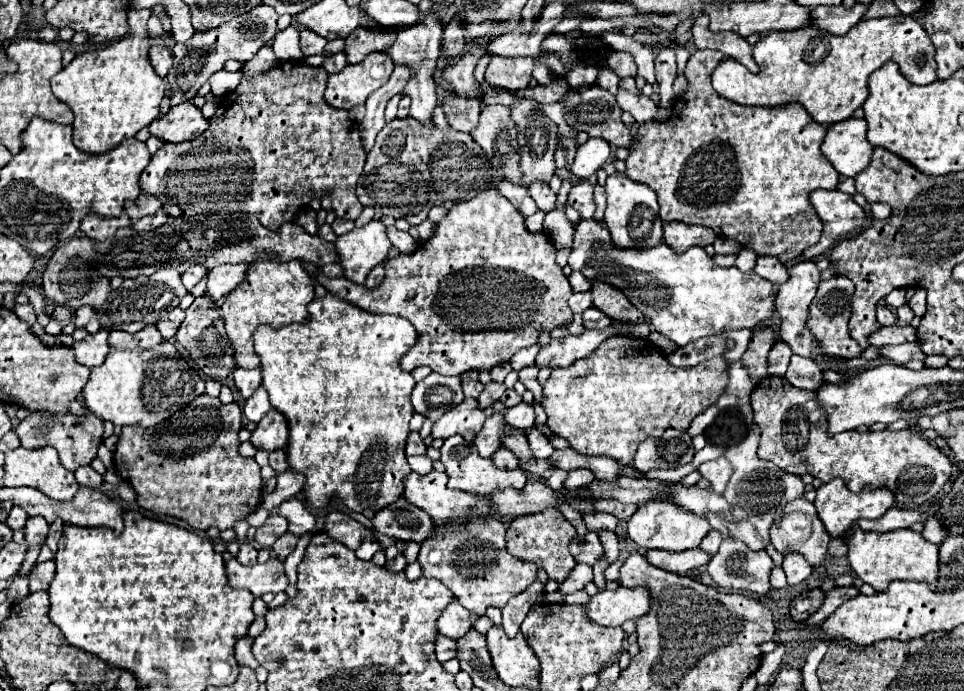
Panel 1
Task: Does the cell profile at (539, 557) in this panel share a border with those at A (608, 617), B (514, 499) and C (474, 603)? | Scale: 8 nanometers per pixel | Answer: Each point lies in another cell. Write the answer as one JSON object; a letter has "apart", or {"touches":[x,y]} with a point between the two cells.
{"A":"apart","B":{"touches":[532,513]},"C":{"touches":[514,555]}}

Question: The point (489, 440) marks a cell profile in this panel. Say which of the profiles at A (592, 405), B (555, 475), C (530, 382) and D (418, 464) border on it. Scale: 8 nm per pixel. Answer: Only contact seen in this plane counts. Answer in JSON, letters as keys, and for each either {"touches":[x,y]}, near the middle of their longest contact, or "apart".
{"A":"apart","B":"apart","C":"apart","D":"apart"}

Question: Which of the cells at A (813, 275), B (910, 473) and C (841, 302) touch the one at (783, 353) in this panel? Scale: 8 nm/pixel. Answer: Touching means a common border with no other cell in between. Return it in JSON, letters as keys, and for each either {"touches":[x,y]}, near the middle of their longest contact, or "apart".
{"A":{"touches":[787,345]},"B":{"touches":[777,375]},"C":"apart"}

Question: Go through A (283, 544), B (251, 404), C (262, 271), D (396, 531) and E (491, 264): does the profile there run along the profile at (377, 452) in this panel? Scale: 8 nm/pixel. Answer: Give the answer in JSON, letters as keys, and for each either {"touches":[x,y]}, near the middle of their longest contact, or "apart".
{"A":"apart","B":{"touches":[267,395]},"C":{"touches":[278,328]},"D":{"touches":[387,506]},"E":{"touches":[384,314]}}

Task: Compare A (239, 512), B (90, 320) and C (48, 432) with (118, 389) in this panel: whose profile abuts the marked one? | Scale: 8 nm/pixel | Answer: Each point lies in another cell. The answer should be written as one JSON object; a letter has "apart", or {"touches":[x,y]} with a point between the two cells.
{"A":{"touches":[185,406]},"B":"apart","C":{"touches":[96,415]}}

